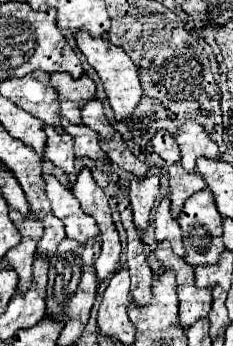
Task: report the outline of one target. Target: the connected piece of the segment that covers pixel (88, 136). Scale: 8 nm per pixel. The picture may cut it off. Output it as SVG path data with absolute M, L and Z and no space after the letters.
M61 117L61 125L69 135L73 135L77 157L87 157L87 159L93 159L93 161L103 161L103 163L109 161L109 157L105 155L105 151L99 145L97 131L89 129L87 125L71 125L65 117Z

